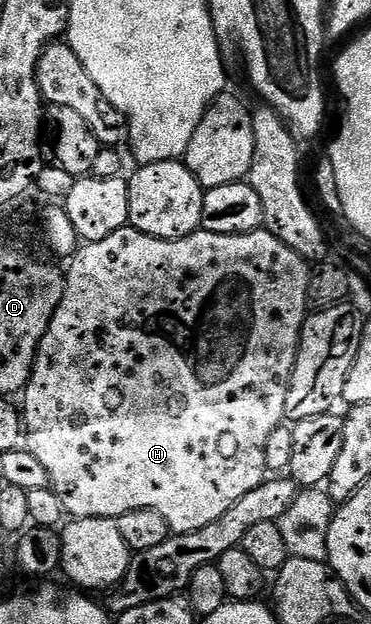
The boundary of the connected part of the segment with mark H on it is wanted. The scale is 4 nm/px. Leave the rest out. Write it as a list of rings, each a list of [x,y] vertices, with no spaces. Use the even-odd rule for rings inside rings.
[[[124,227],[113,231],[113,235],[105,235],[105,239],[100,241],[89,241],[80,244],[77,252],[70,258],[69,264],[71,266],[66,266],[65,269],[63,298],[45,331],[45,335],[39,341],[39,346],[35,352],[35,362],[31,368],[31,378],[27,381],[27,386],[21,390],[21,398],[23,397],[21,416],[25,430],[25,447],[41,462],[41,467],[45,467],[45,471],[49,471],[51,488],[61,499],[61,507],[68,518],[97,519],[98,517],[114,517],[118,519],[121,515],[125,515],[125,511],[152,509],[161,515],[165,515],[172,534],[201,531],[201,527],[205,527],[208,523],[213,523],[213,519],[225,515],[225,511],[229,511],[229,507],[233,507],[233,503],[237,503],[237,499],[241,499],[241,495],[249,495],[249,491],[253,491],[253,487],[257,487],[262,481],[268,480],[269,470],[265,463],[265,443],[269,440],[269,435],[273,435],[273,431],[277,431],[277,427],[284,424],[285,399],[291,386],[291,372],[295,366],[295,356],[299,353],[299,337],[303,333],[303,322],[309,316],[307,288],[311,278],[311,269],[308,262],[301,255],[297,255],[297,251],[293,251],[285,243],[281,243],[281,239],[277,239],[263,227],[254,229],[252,233],[205,233],[196,231],[187,237],[173,239],[172,241],[157,239],[153,235],[145,235],[136,229]]]

